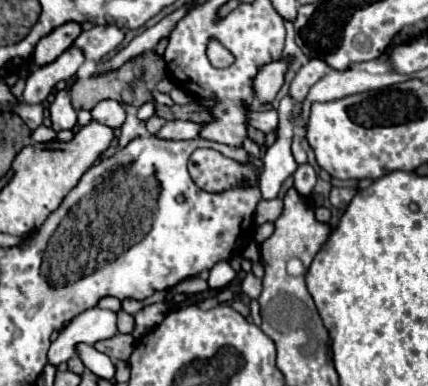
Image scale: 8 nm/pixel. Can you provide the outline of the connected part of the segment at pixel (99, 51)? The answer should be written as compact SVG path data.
M95 25L89 31L83 31L73 47L81 49L85 53L85 59L89 61L99 61L101 57L105 57L109 51L117 49L117 45L123 41L123 29L117 29L113 25Z

